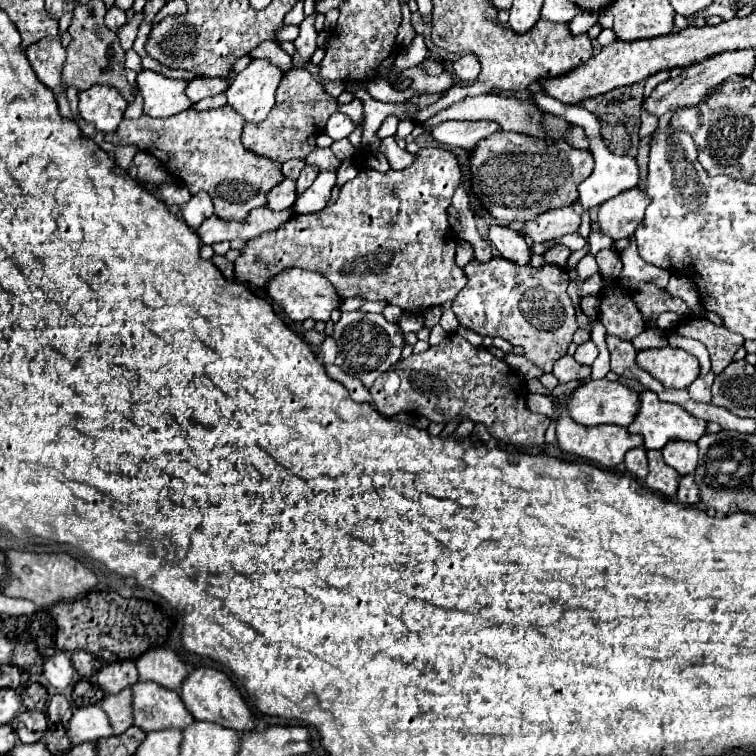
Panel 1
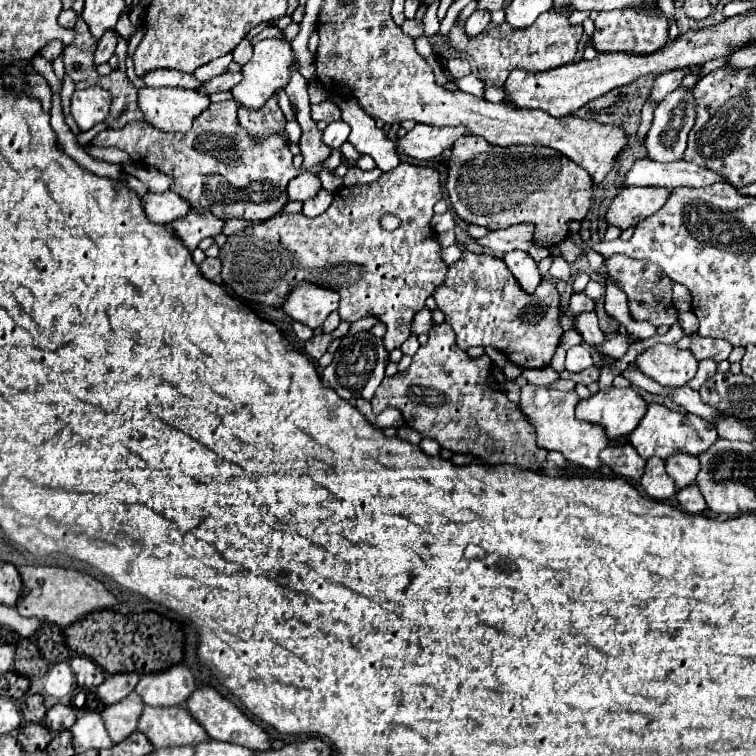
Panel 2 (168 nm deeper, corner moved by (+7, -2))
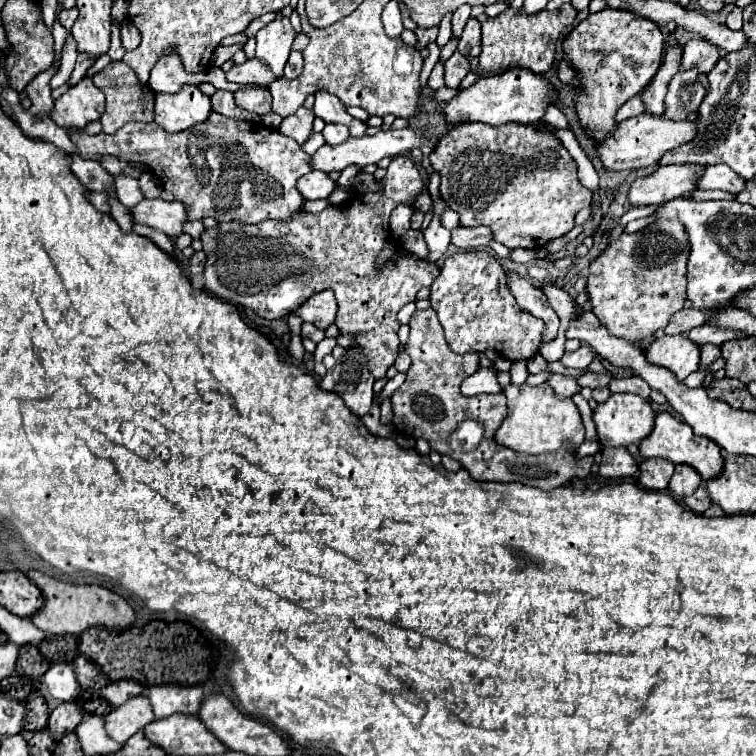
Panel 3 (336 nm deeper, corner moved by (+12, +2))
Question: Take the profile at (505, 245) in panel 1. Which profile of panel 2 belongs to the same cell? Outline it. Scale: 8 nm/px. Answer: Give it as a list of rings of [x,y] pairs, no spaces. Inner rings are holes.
[[[509,251],[503,255],[505,265],[515,275],[515,279],[521,283],[521,287],[529,293],[535,291],[537,283],[541,281],[541,275],[537,271],[537,263],[531,259],[527,251]]]

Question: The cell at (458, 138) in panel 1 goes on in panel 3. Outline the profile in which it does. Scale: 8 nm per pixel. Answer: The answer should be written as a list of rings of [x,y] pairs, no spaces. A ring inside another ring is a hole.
[[[406,127],[402,131],[378,131],[376,135],[362,135],[362,137],[350,137],[346,143],[342,145],[328,145],[324,143],[312,157],[310,157],[310,163],[312,163],[312,169],[316,171],[322,171],[322,173],[332,173],[332,171],[342,171],[346,169],[348,165],[358,165],[360,169],[364,169],[366,165],[372,165],[372,163],[378,163],[382,157],[396,157],[400,153],[406,153],[406,151],[412,151],[414,147],[420,147],[424,143],[426,135],[422,129],[418,127]]]

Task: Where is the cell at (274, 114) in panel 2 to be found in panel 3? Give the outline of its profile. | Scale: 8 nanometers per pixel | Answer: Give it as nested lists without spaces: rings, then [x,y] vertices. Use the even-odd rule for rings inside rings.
[[[244,85],[234,93],[234,99],[236,99],[238,107],[242,107],[250,113],[256,113],[256,115],[264,115],[264,113],[272,111],[270,109],[272,107],[272,97],[270,97],[268,87]]]

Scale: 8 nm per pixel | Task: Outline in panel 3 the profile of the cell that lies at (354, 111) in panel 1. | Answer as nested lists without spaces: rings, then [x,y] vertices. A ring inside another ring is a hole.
[[[300,107],[294,115],[282,119],[278,131],[286,137],[292,137],[296,143],[304,145],[304,141],[312,135],[312,121],[314,121],[312,111],[306,107]]]

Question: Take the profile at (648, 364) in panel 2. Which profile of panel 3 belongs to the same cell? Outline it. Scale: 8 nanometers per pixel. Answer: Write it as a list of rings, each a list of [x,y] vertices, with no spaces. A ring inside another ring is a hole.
[[[664,335],[650,345],[646,359],[670,369],[678,379],[686,379],[700,367],[700,345],[690,341],[686,335]]]

